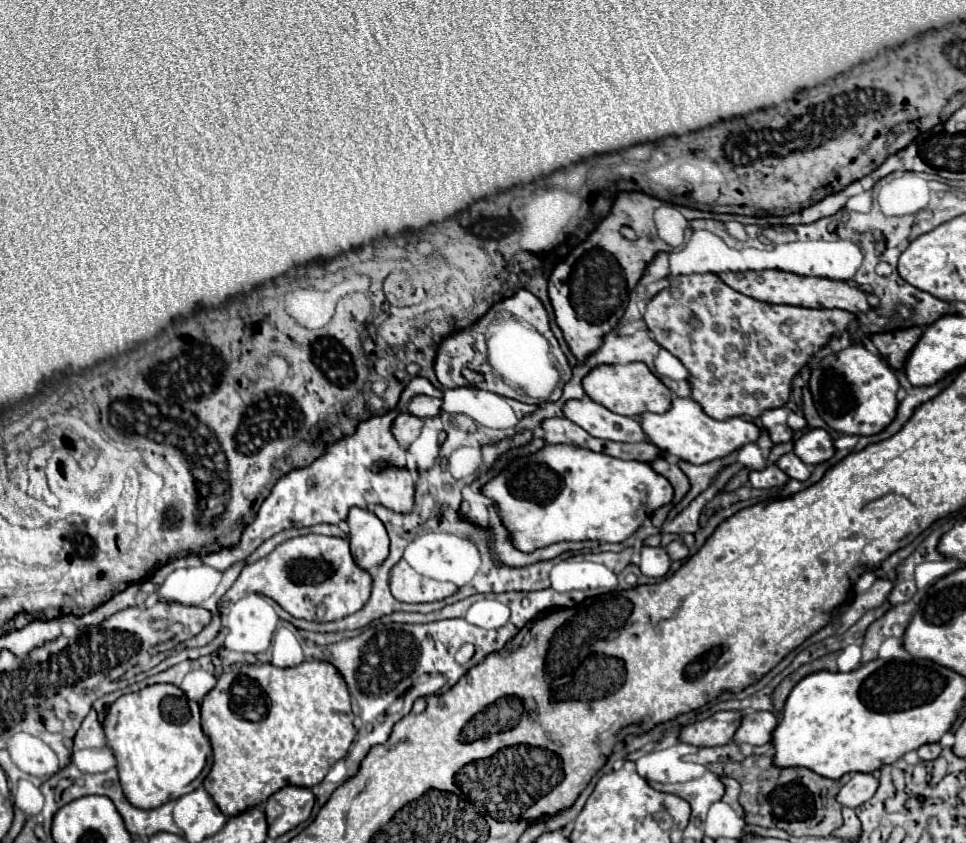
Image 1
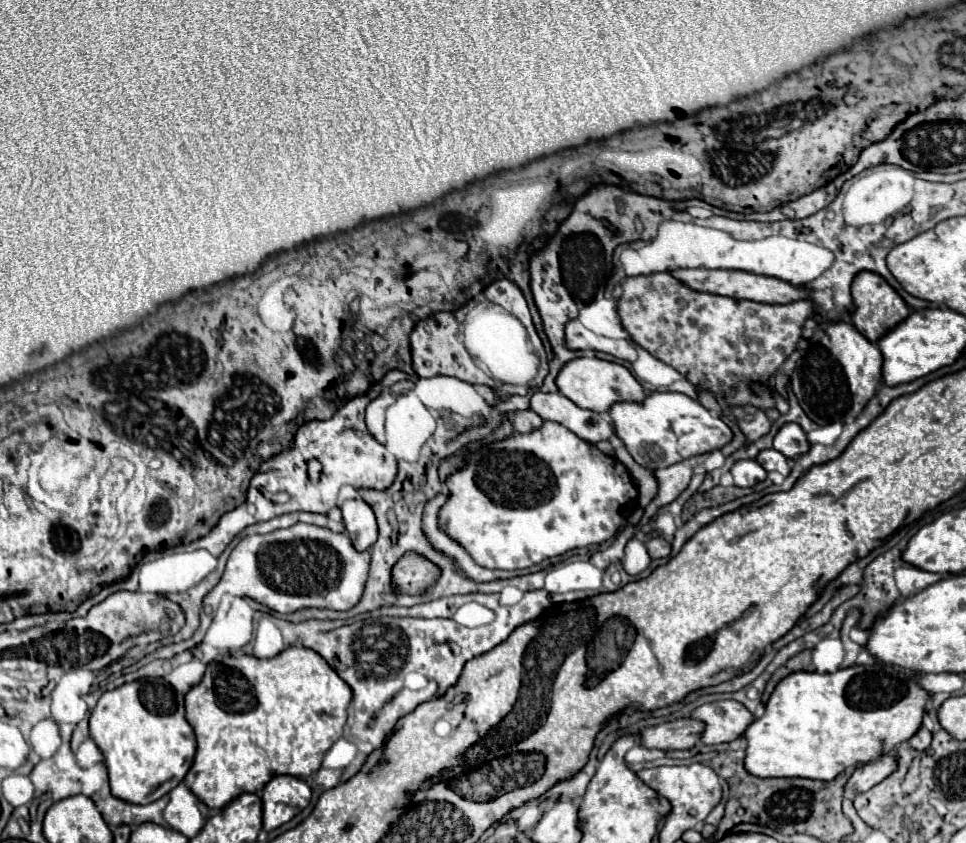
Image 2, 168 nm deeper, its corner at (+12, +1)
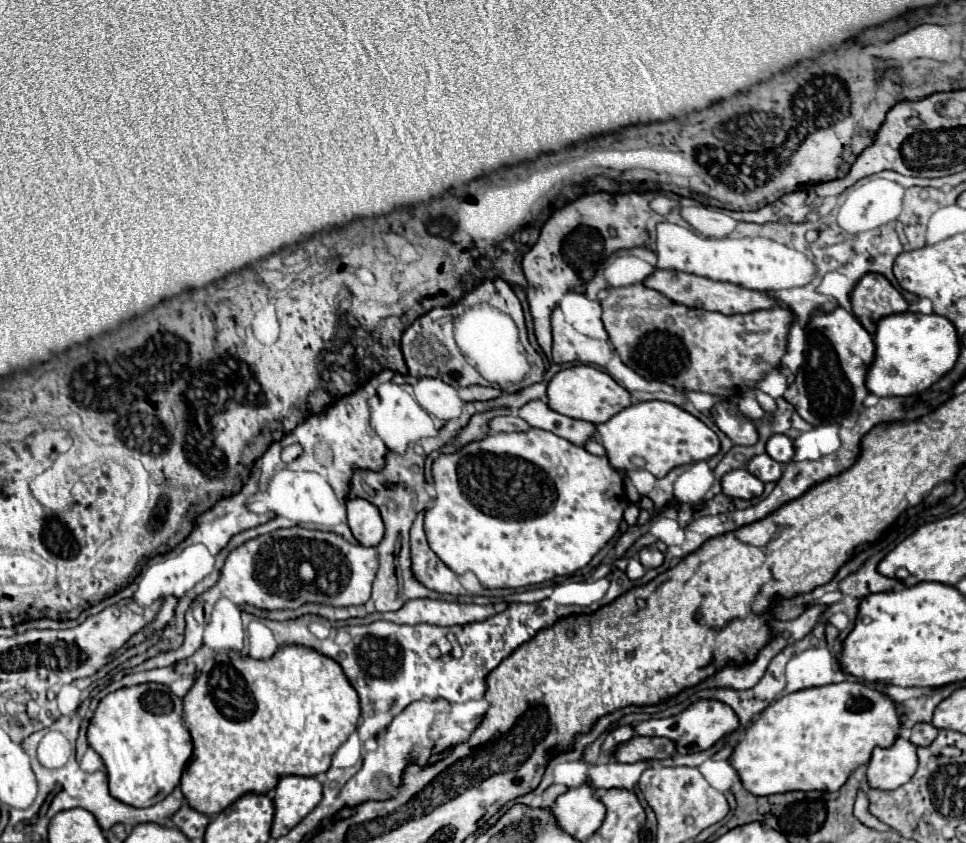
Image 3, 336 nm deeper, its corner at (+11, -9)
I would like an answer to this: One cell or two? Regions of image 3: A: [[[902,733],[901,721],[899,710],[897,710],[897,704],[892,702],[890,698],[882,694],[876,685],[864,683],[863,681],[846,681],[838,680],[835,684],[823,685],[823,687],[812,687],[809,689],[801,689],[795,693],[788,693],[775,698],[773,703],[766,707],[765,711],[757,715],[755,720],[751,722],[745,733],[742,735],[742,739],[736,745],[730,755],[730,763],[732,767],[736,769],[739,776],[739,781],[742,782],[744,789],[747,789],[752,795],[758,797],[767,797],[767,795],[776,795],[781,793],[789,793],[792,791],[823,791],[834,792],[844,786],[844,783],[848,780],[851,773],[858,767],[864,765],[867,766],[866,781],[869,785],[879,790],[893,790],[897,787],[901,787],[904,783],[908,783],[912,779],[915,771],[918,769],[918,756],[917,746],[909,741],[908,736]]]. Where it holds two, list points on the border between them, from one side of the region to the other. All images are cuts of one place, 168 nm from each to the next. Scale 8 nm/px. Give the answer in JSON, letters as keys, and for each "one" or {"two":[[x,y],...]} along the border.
{"A":{"two":[[901,733],[889,746],[876,746],[871,751],[870,758],[866,763],[867,765]]}}

